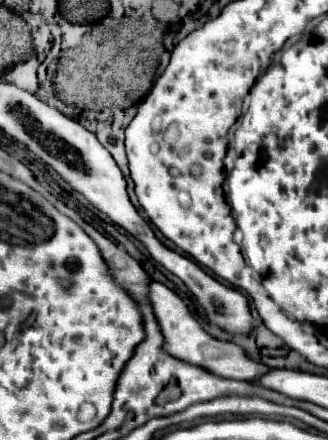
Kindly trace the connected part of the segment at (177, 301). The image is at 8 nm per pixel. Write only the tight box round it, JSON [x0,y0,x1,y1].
[149,282,271,380]

